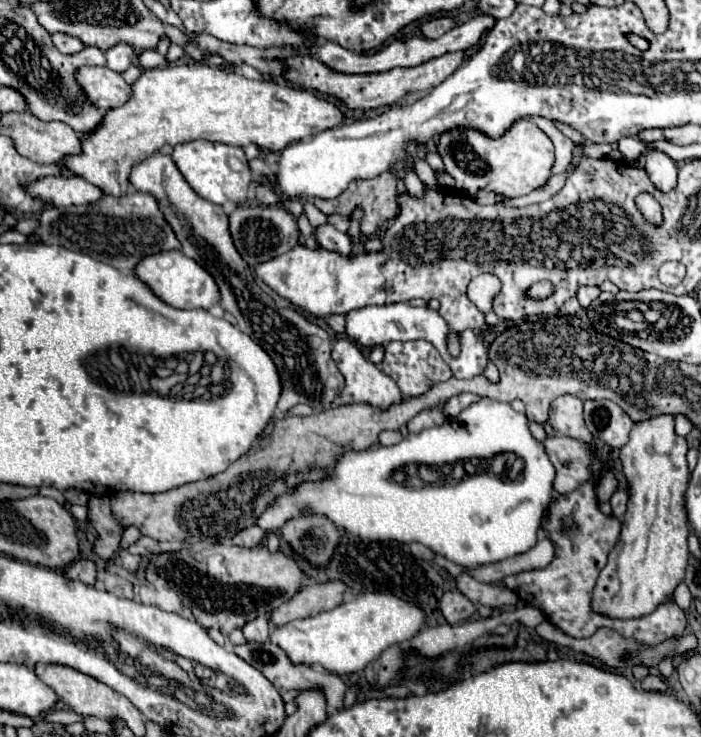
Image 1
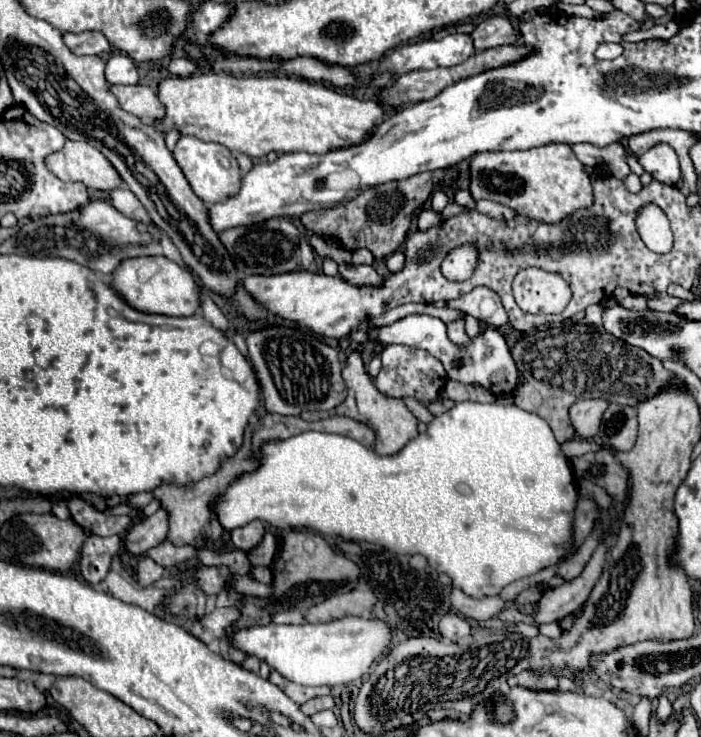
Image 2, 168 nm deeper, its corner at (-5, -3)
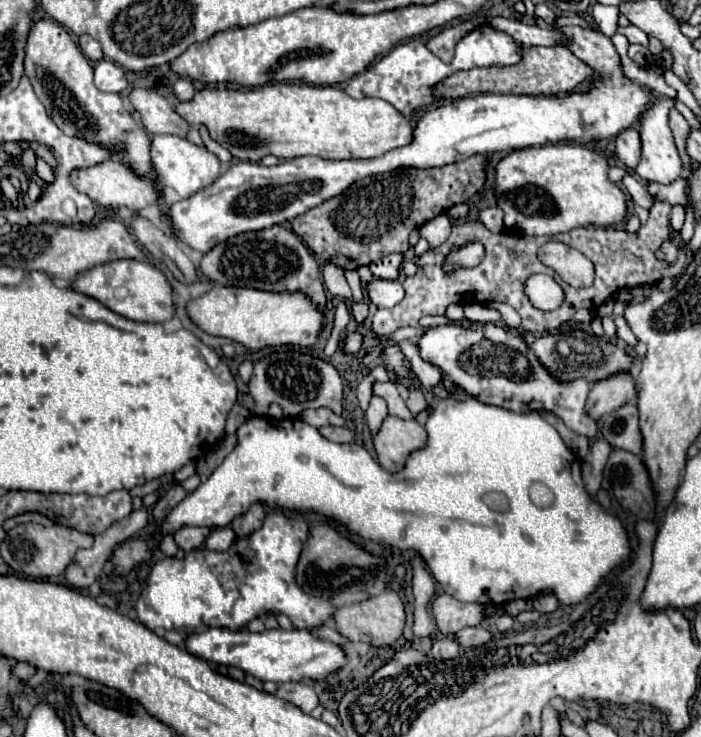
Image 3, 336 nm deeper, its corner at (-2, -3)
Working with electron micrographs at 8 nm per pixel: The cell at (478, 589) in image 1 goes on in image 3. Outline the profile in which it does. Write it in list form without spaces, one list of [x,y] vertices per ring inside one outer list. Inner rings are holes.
[[[441,594],[433,600],[433,616],[443,636],[453,636],[465,626],[481,626],[485,622],[481,604],[465,604],[449,594]]]

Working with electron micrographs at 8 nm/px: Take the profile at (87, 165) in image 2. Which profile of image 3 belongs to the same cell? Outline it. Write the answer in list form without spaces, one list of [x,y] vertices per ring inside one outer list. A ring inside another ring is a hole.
[[[107,160],[107,162],[101,162],[97,166],[91,166],[91,168],[85,168],[85,170],[77,170],[77,172],[71,174],[71,184],[79,192],[87,194],[95,204],[99,204],[103,208],[111,208],[111,210],[129,208],[133,212],[139,212],[147,206],[157,204],[157,200],[159,200],[159,190],[155,188],[155,182],[147,176],[135,174],[121,160]]]

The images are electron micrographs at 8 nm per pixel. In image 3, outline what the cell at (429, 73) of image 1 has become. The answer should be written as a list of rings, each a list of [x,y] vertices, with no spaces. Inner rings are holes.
[[[531,46],[521,52],[523,52],[523,60],[517,66],[473,68],[469,72],[455,72],[437,88],[437,94],[445,96],[449,100],[457,100],[457,98],[473,96],[473,94],[485,94],[485,92],[493,92],[493,94],[547,94],[547,96],[551,96],[551,94],[571,92],[583,80],[593,76],[591,66],[587,66],[575,54],[571,54],[569,48]]]

